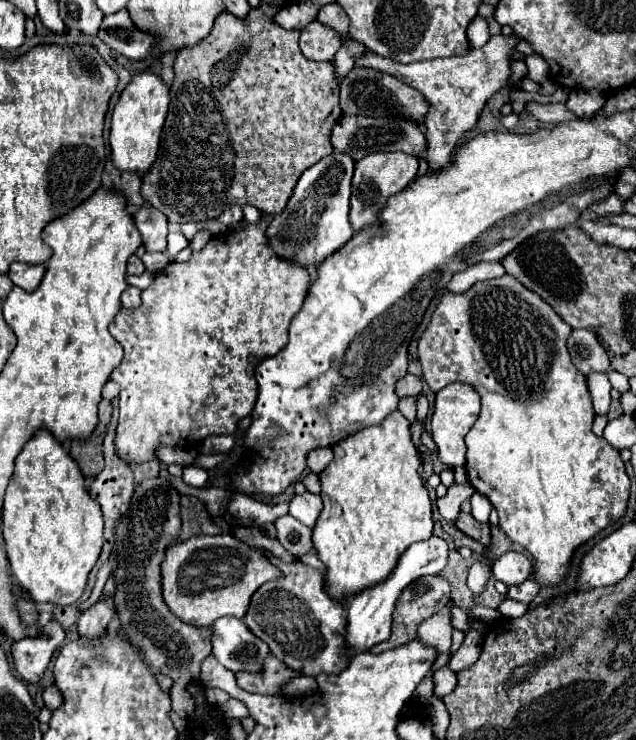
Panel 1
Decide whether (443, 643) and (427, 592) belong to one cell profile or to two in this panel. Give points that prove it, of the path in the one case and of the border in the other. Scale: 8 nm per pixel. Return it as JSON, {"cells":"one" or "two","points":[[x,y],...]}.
{"cells":"two","points":[[417,636],[420,623],[441,611],[452,601]]}

